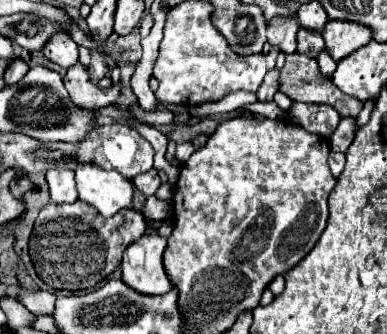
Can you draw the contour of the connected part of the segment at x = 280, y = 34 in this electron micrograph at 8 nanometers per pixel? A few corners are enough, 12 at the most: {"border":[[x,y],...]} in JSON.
{"border":[[297,16],[267,22],[267,40],[279,50],[295,52]]}

